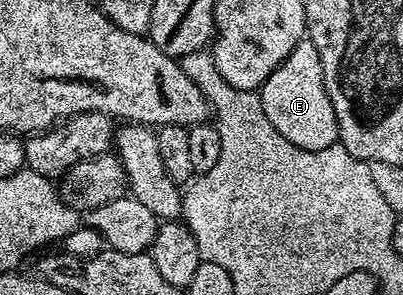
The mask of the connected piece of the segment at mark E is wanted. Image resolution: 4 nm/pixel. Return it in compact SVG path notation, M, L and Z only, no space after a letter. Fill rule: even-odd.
M304 40L292 48L285 60L268 76L268 80L260 87L264 116L272 120L272 128L284 136L284 140L292 140L296 148L305 150L323 150L338 142L338 125L336 112L332 108L332 100L328 100L328 92L324 88L324 72L320 68L320 52L316 52L316 44Z

